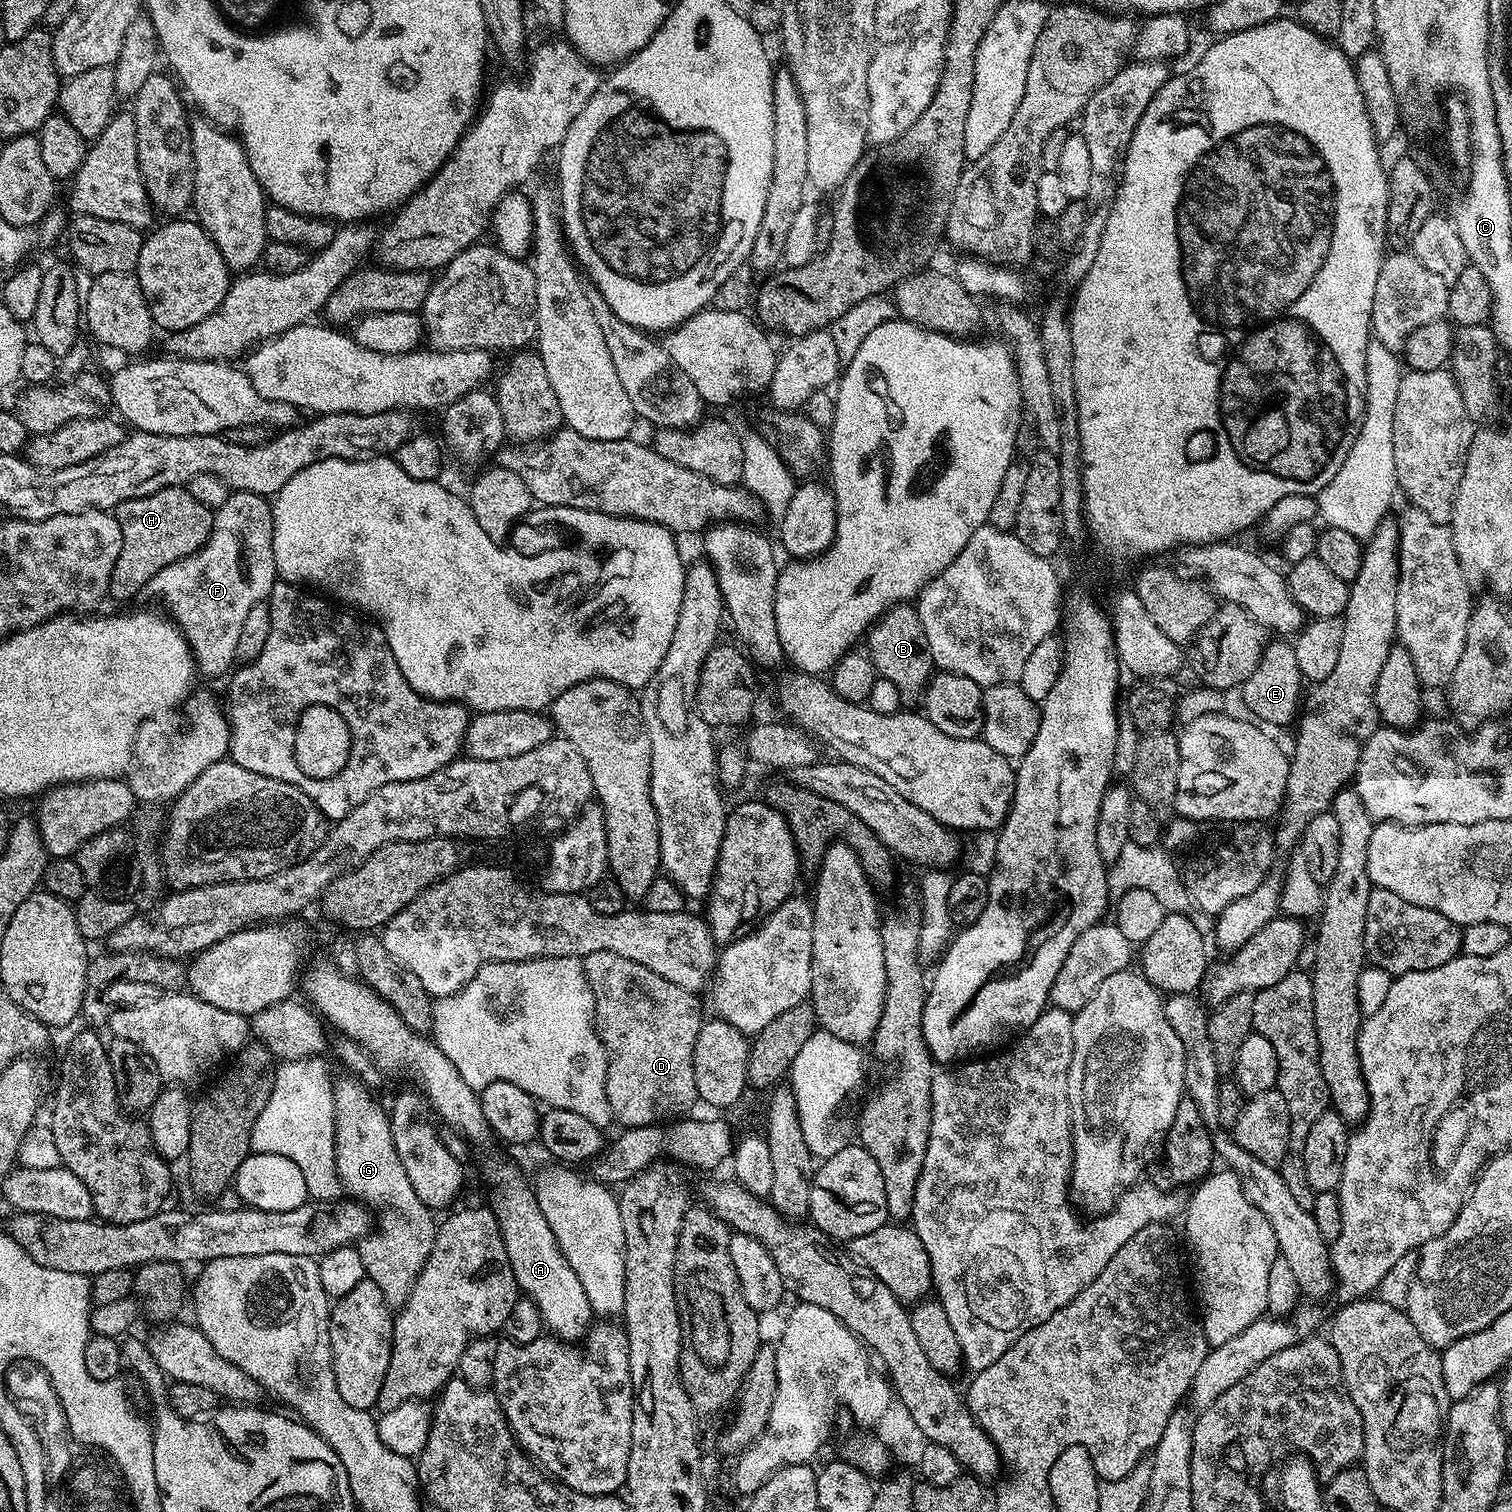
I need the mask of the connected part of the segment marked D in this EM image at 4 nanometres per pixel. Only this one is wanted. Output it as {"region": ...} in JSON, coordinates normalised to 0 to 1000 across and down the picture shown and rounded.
{"region":[[[396,628],[386,633],[385,637],[393,657],[394,683],[402,698],[401,724],[407,743],[413,746],[424,746],[435,743],[434,737],[438,733],[452,735],[462,730],[459,716],[459,689],[462,689],[464,671],[461,659],[451,652],[446,652],[446,649],[440,649],[440,647],[435,647],[433,642],[427,642],[427,639],[422,639],[422,636],[411,634],[411,631]]]}

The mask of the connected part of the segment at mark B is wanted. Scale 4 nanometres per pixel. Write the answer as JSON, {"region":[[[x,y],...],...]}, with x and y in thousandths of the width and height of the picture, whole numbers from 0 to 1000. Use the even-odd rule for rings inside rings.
{"region":[[[601,398],[591,399],[574,416],[573,428],[575,435],[578,435],[580,448],[593,454],[596,466],[608,466],[611,462],[614,452],[616,450],[618,440],[615,425],[612,425],[612,417],[610,417],[610,409],[607,409],[605,401]]]}

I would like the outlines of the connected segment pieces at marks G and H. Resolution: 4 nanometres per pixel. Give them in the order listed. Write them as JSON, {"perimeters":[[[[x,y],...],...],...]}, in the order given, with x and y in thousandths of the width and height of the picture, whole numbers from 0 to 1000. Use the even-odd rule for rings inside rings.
{"perimeters":[[[[223,714],[220,721],[222,729],[222,776],[226,786],[232,793],[250,802],[247,813],[237,823],[241,843],[253,853],[257,864],[264,864],[269,861],[282,832],[284,832],[290,810],[286,808],[286,800],[278,794],[271,779],[269,779],[263,761],[261,761],[255,731],[253,733],[237,714],[231,714]]],[[[120,321],[108,323],[94,329],[86,329],[75,337],[75,341],[81,351],[81,366],[78,366],[78,372],[75,372],[71,394],[85,397],[95,392],[104,377],[127,368],[138,358],[142,339],[130,331],[124,322]]]]}

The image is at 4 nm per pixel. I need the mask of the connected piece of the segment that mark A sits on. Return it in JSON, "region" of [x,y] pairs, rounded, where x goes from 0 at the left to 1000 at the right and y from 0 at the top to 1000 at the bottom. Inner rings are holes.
{"region":[[[331,770],[323,775],[323,780],[326,783],[324,798],[332,816],[332,821],[335,821],[335,832],[337,832],[337,840],[340,840],[341,851],[349,859],[356,864],[360,872],[360,879],[371,888],[384,888],[392,875],[393,868],[388,858],[388,853],[385,853],[385,848],[382,848],[382,843],[377,838],[377,835],[372,829],[369,821],[366,819],[366,813],[364,813],[364,808],[361,808],[361,803],[358,803],[358,798],[356,798],[356,792],[353,784],[347,781],[347,778],[339,770]]]}

